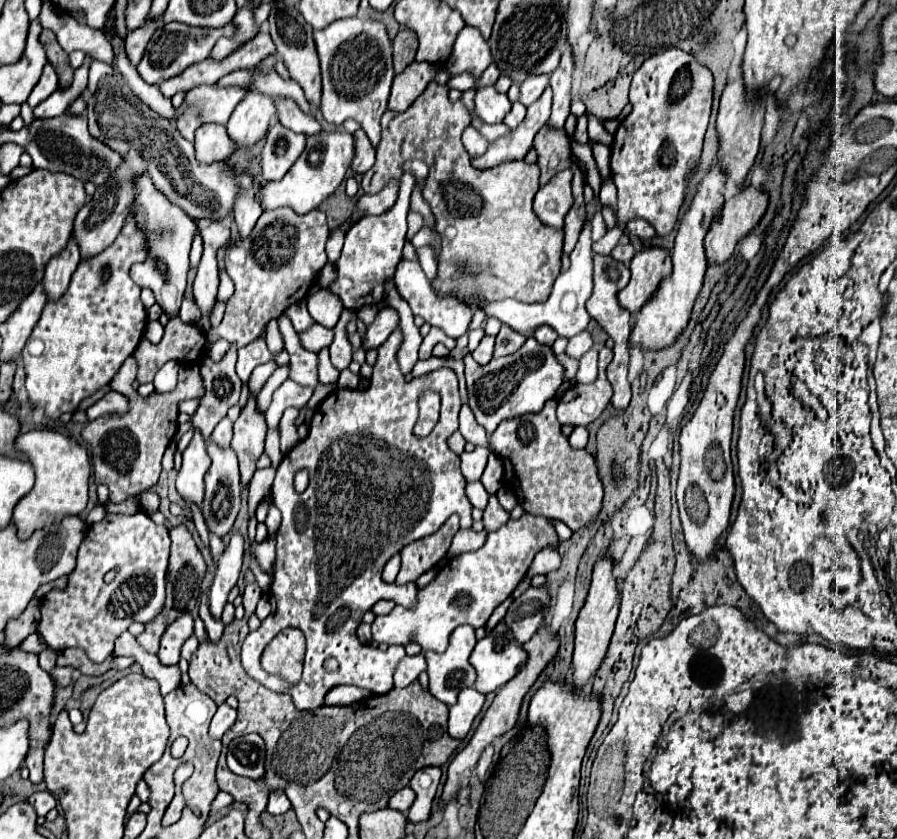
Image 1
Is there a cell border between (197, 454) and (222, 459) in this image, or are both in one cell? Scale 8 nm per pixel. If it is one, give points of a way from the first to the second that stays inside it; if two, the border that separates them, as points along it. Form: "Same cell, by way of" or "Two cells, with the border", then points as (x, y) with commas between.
Two cells, with the border (201, 507), (204, 500), (204, 477), (207, 473), (207, 470), (209, 470), (212, 464), (211, 457), (208, 453), (209, 442)

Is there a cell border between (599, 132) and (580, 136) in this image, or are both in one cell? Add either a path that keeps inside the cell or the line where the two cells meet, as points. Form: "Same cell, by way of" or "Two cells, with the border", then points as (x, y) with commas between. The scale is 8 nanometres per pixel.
Two cells, with the border (588, 114), (589, 121), (587, 130), (591, 142)

